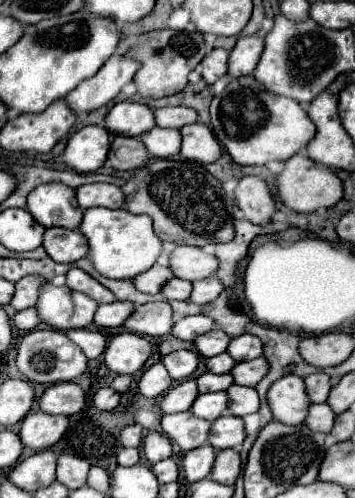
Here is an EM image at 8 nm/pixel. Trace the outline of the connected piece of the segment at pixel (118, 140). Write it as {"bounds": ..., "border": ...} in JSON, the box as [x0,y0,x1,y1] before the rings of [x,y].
{"bounds":[109,135,151,171],"border":[[[123,135],[113,137],[111,151],[109,151],[109,163],[113,165],[113,169],[119,169],[119,171],[141,169],[149,159],[151,155],[141,139],[123,137]]]}

